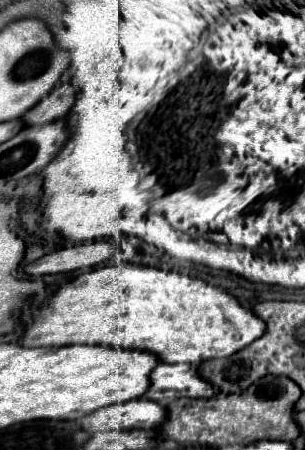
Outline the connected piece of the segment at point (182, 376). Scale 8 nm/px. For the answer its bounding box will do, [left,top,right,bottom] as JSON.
[140,364,218,406]

